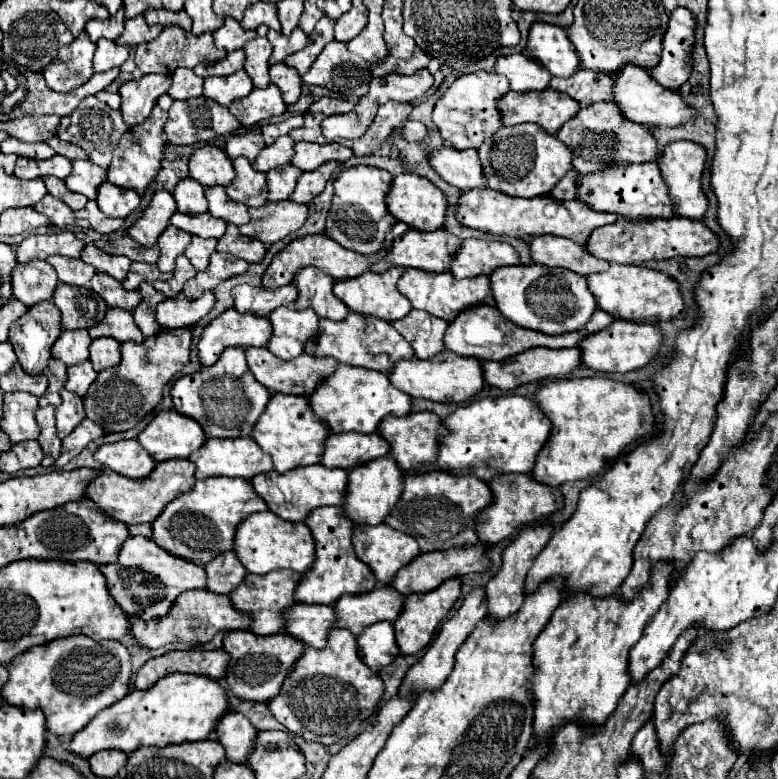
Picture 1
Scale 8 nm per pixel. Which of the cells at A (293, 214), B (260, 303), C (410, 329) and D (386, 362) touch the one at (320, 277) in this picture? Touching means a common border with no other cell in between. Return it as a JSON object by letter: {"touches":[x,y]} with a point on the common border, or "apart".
{"A":"apart","B":{"touches":[297,292]},"C":"apart","D":{"touches":[335,319]}}

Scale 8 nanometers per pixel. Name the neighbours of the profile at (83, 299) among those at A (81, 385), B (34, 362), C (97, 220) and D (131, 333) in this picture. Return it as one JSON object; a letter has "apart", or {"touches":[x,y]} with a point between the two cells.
{"A":"apart","B":{"touches":[60,313]},"C":"apart","D":{"touches":[100,320]}}

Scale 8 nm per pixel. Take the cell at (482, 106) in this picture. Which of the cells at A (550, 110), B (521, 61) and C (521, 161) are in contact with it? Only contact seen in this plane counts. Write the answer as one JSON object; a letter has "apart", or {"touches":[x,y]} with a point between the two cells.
{"A":{"touches":[498,110]},"B":{"touches":[505,76]},"C":{"touches":[489,137]}}

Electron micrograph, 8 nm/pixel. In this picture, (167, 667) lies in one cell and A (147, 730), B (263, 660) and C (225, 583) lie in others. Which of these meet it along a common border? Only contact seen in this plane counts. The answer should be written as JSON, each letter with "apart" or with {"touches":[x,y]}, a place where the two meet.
{"A":{"touches":[177,672]},"B":{"touches":[228,660]},"C":"apart"}

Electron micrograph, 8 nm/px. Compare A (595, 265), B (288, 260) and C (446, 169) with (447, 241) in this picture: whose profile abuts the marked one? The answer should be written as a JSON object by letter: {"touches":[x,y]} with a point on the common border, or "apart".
{"A":"apart","B":{"touches":[383,255]},"C":"apart"}

